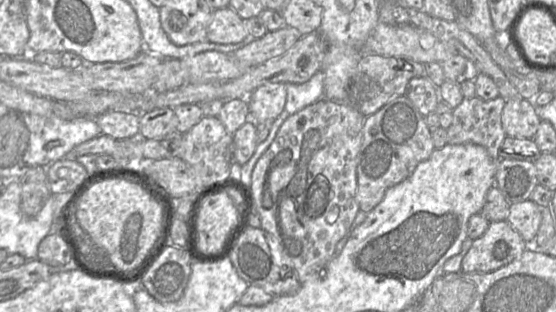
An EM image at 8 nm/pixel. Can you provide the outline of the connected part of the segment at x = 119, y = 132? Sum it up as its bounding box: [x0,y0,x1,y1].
[94,111,139,139]

